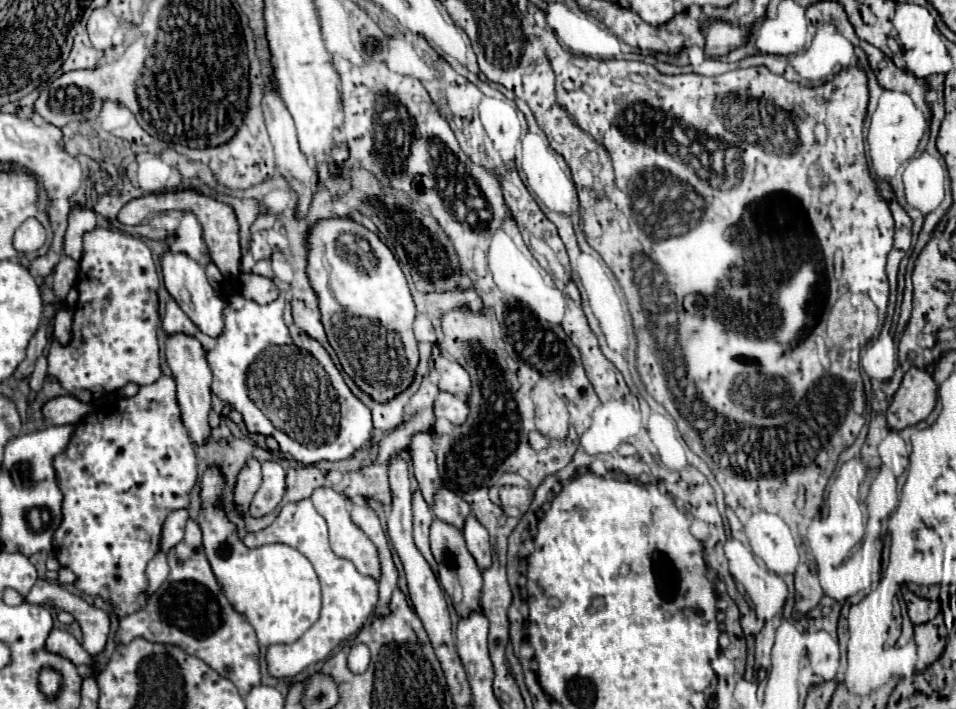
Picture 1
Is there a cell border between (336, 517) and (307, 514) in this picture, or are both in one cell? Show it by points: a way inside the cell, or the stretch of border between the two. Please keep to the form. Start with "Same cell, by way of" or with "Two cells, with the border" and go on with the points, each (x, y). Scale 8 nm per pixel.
Two cells, with the border (310, 499), (312, 504), (314, 504), (314, 508), (326, 519), (332, 550), (338, 556), (351, 560), (360, 574), (369, 576), (378, 582)

